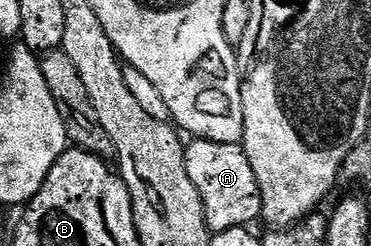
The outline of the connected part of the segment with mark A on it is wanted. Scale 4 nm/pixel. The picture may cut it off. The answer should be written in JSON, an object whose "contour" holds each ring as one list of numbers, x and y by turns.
{"contour":[[189,139,184,149,184,166,202,200,204,220,209,229,242,228,261,219,262,198,254,178,254,166,250,166,250,158,246,158,240,144]]}

